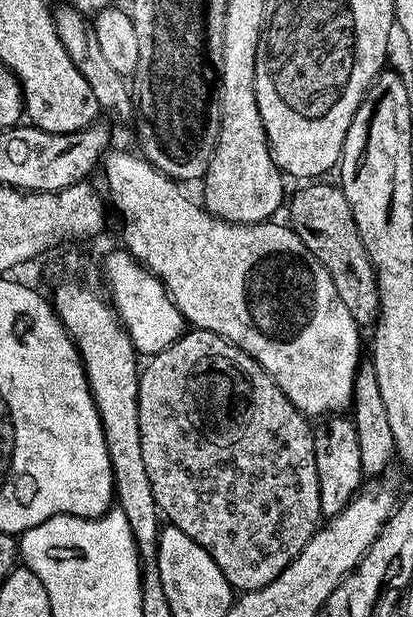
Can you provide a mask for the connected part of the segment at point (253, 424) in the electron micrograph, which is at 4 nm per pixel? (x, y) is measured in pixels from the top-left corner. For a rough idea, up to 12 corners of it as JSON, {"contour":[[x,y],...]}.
{"contour":[[193,328],[137,381],[160,515],[240,593],[320,525],[313,428]]}

